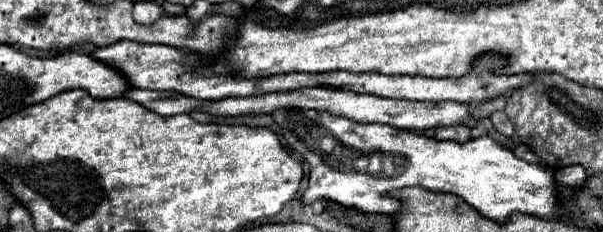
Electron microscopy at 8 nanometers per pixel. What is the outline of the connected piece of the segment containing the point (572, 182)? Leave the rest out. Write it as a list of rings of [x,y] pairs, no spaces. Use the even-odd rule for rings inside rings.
[[[580,165],[560,168],[555,172],[555,181],[558,185],[569,188],[579,188],[586,180],[585,169]]]

